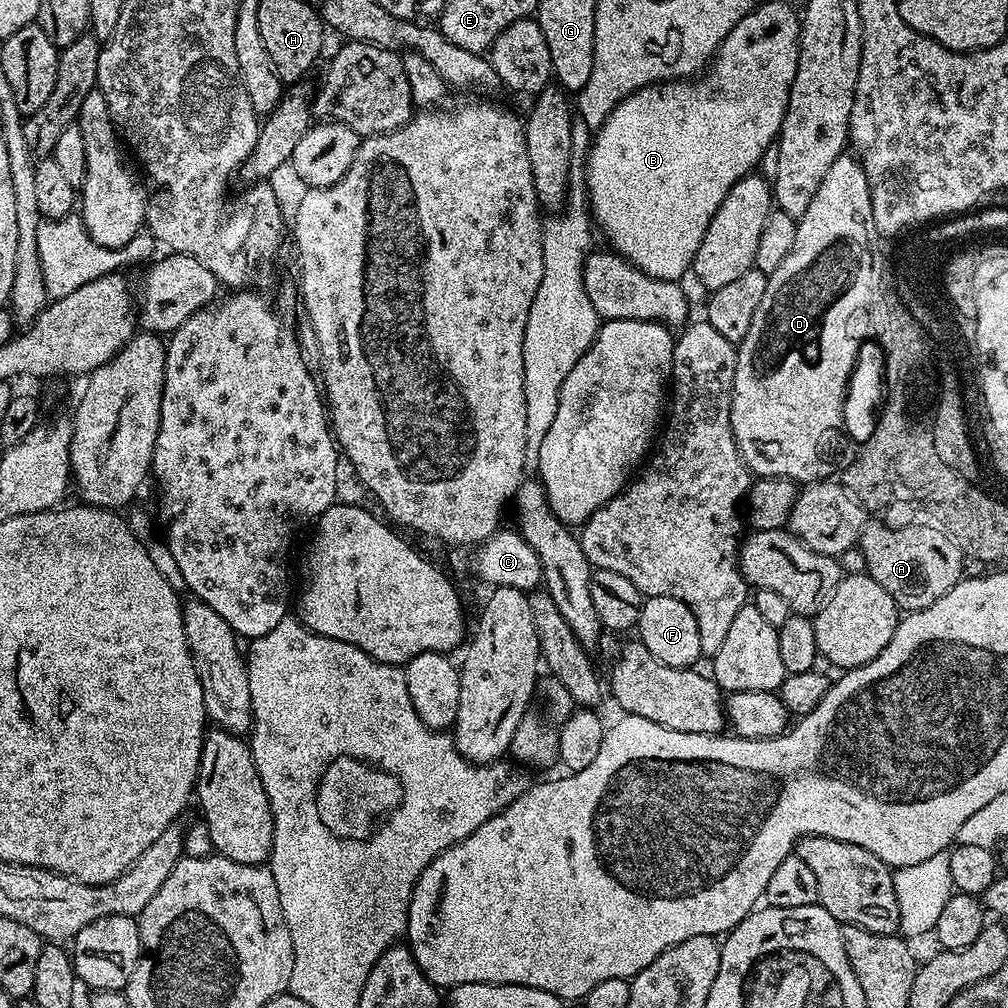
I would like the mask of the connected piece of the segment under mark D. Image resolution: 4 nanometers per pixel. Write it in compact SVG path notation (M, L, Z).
M845 154L834 158L826 178L822 178L822 186L818 186L818 194L814 194L814 199L806 208L806 214L797 219L794 246L790 250L790 254L786 254L786 259L782 262L782 266L778 266L778 270L768 273L766 294L762 294L762 302L758 302L758 310L754 310L754 318L750 318L750 330L746 330L746 338L740 340L736 349L730 426L740 456L744 459L744 465L748 468L749 473L755 474L757 477L783 476L784 479L803 486L843 473L854 459L854 443L843 424L843 402L854 369L857 367L855 365L856 355L860 352L860 343L863 340L871 341L876 332L876 325L881 322L880 307L878 306L881 300L879 289L886 282L881 280L880 271L886 267L886 264L882 260L882 252L873 251L871 232L875 229L874 210L870 206L870 182L866 178L866 170L860 165L860 161L856 159L855 155Z

